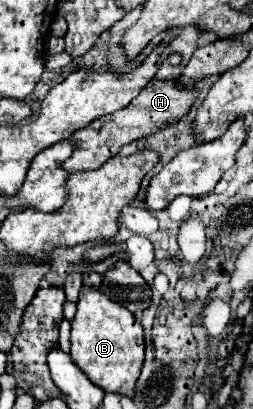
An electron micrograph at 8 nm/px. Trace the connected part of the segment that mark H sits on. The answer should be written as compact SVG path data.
M171 54L161 62L155 78L139 92L139 96L127 108L97 118L87 128L73 134L73 140L77 140L81 146L71 154L69 160L65 160L63 168L67 172L95 170L101 164L105 164L111 156L115 156L125 144L151 136L157 130L181 120L197 100L197 90L187 90L177 86L177 76L181 76L181 54Z

